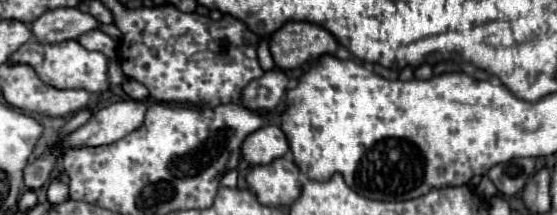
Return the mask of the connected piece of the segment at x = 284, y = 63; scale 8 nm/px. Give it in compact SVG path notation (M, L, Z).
M287 22L271 36L269 48L277 68L291 70L321 56L333 56L339 42L323 26L311 22Z

